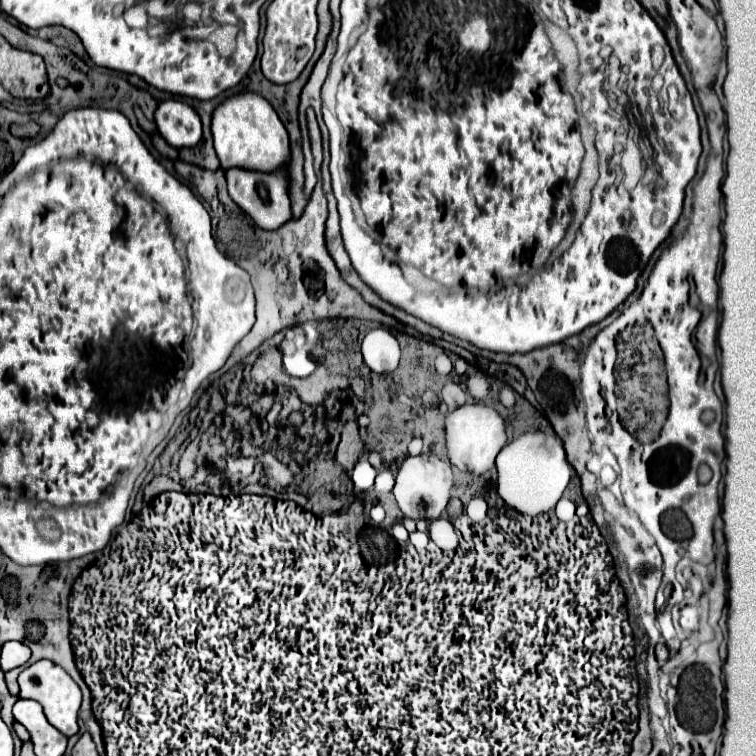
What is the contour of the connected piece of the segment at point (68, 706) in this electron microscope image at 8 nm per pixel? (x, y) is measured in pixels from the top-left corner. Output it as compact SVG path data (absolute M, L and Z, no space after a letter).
M50 660L34 662L32 666L28 666L20 672L18 684L20 684L20 698L30 698L30 700L40 702L48 722L54 728L58 728L64 736L74 736L78 732L78 710L80 710L80 702L82 702L82 692L64 668L60 668L58 664L54 664Z

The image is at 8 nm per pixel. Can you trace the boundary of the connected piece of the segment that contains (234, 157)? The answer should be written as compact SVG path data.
M244 92L224 100L212 116L214 148L222 162L222 170L244 168L254 172L276 172L290 164L290 140L278 114L260 94Z

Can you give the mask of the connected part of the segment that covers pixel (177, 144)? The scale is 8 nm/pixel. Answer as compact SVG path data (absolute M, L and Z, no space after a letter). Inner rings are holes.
M164 100L156 110L156 124L162 138L174 148L192 148L202 140L202 122L196 110L180 100Z

